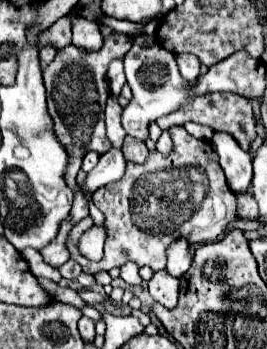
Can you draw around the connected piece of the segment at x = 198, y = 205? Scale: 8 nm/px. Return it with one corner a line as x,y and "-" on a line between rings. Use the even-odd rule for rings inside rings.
181,125
171,127
169,135
175,145
171,157
153,151
145,163
129,161
121,181
103,185
93,193
93,203
105,213
107,239
105,255
97,263
79,255
77,249
71,251
71,259
81,263
85,273
95,275
99,271
109,271
121,267
125,261
135,261
139,267
149,265
153,271
159,271
165,269
167,247
177,239
187,239
191,245
203,245
217,241
223,235
225,225
237,229
249,227
249,223
237,221
237,197
227,189
225,173
211,143
191,137
-
187,171
191,173
191,179
181,177
-
193,171
201,173
201,181
195,179

